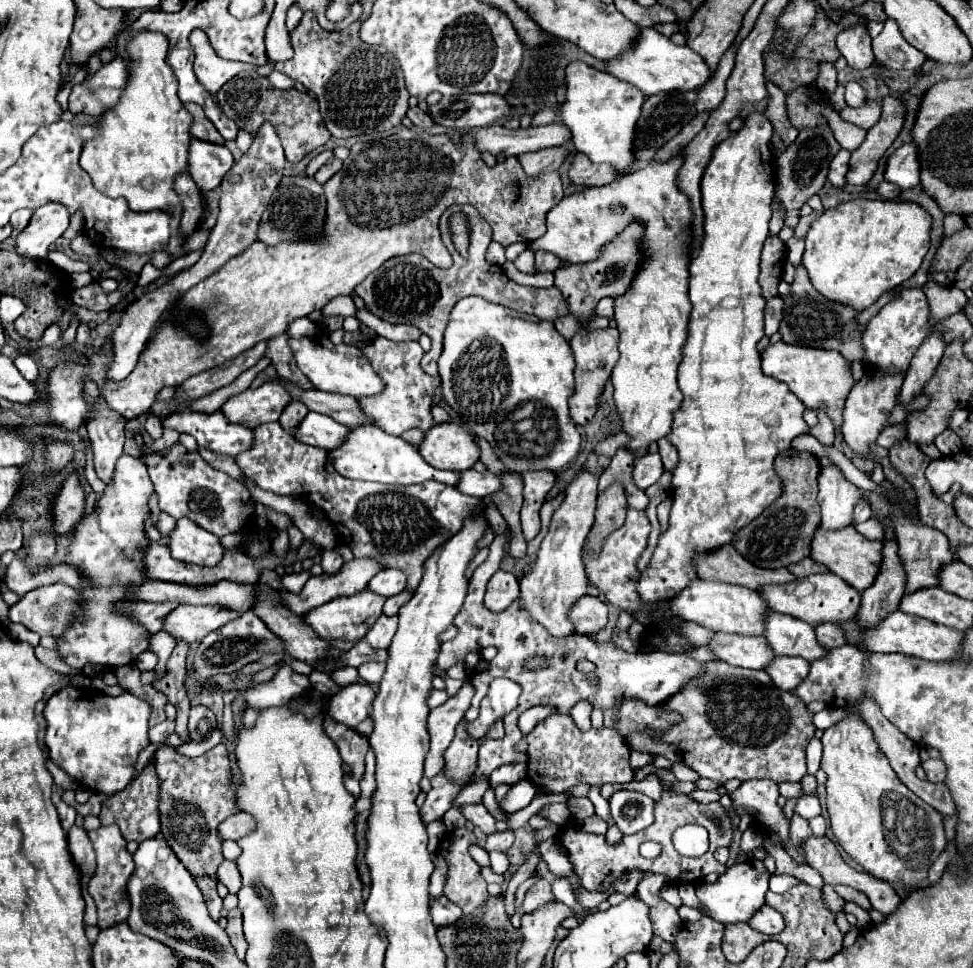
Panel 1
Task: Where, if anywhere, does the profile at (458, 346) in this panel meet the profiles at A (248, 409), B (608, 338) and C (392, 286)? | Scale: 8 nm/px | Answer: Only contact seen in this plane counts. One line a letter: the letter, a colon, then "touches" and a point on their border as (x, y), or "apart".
A: apart
B: touches (573, 385)
C: touches (450, 312)

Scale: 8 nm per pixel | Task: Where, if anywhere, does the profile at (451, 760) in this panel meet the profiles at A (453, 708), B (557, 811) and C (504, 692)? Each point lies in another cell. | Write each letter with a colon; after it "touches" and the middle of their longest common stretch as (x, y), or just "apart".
A: touches (450, 744)
B: apart
C: touches (468, 734)

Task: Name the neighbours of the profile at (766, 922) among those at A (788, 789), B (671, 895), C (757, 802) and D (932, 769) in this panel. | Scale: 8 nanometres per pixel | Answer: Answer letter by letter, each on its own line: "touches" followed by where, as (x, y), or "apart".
A: apart
B: apart
C: apart
D: apart

